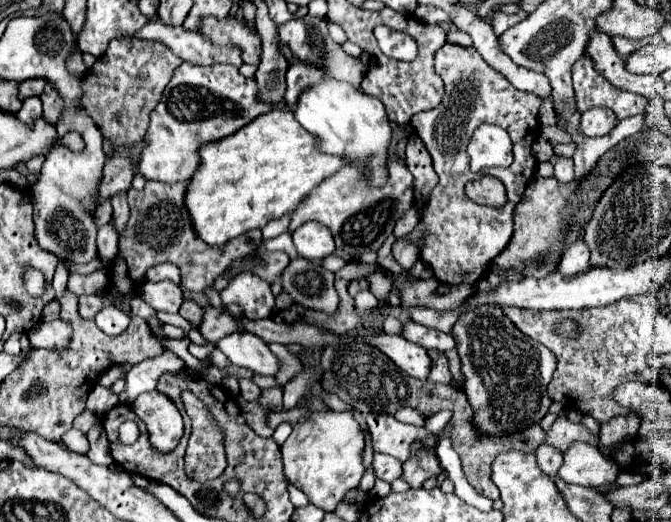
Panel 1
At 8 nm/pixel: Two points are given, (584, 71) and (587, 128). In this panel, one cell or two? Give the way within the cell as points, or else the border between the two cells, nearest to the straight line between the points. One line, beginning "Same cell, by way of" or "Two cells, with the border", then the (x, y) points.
Two cells, with the border (581, 112), (588, 111), (588, 109), (593, 109), (594, 107), (608, 107), (608, 109), (611, 109), (616, 114), (618, 120)

